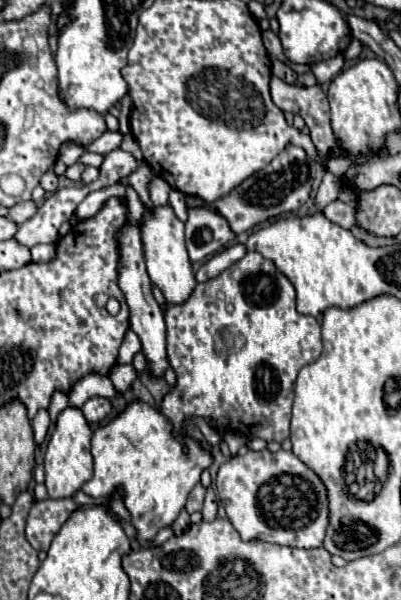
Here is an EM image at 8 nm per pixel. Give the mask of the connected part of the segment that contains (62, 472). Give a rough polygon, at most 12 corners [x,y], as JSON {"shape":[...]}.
{"shape":[[65,408],[45,454],[49,498],[93,478],[91,428]]}

